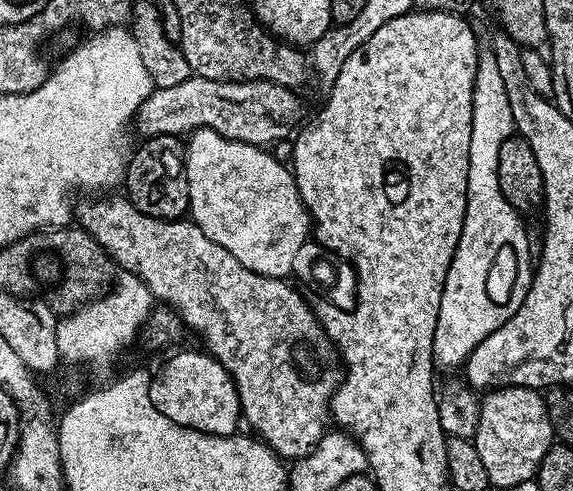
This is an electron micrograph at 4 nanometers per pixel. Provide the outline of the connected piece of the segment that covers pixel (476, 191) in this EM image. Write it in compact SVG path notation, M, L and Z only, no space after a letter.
M490 53L480 54L477 65L477 77L473 85L473 117L471 118L471 140L469 141L469 177L467 178L467 208L465 221L449 273L445 277L445 289L441 293L441 309L437 317L437 329L433 337L435 362L440 368L455 367L466 364L467 358L525 301L527 291L531 288L533 269L539 267L541 253L544 252L544 224L539 220L529 221L523 228L520 212L509 205L501 193L497 177L497 153L501 153L501 141L505 141L515 131L513 112L509 109L509 97L505 93L505 84L497 70L495 56Z

